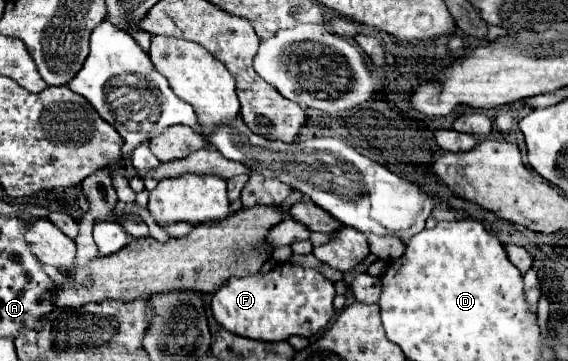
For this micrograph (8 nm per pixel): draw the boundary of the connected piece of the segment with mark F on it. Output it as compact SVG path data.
M290 262L276 264L270 272L252 274L244 278L230 278L212 298L212 314L220 326L232 334L262 340L282 342L290 336L312 338L326 328L334 316L332 300L336 296L334 284L316 268L294 266Z

